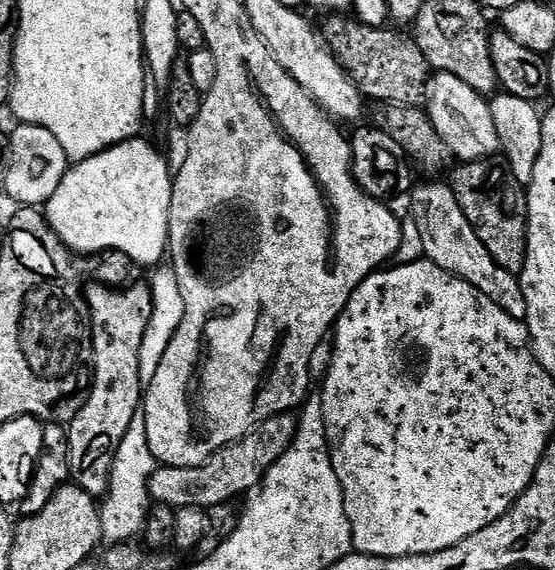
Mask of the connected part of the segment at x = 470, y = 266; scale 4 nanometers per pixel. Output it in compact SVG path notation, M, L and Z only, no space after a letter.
M445 181L418 182L411 192L413 199L413 223L417 226L417 235L421 238L424 258L430 259L439 269L447 269L455 277L475 285L483 297L491 297L499 309L503 309L511 317L524 320L527 303L523 297L521 280L503 269L483 249L483 241L475 237L475 229L471 229L471 221L463 217L463 209L459 209L459 201L455 201L455 193Z

